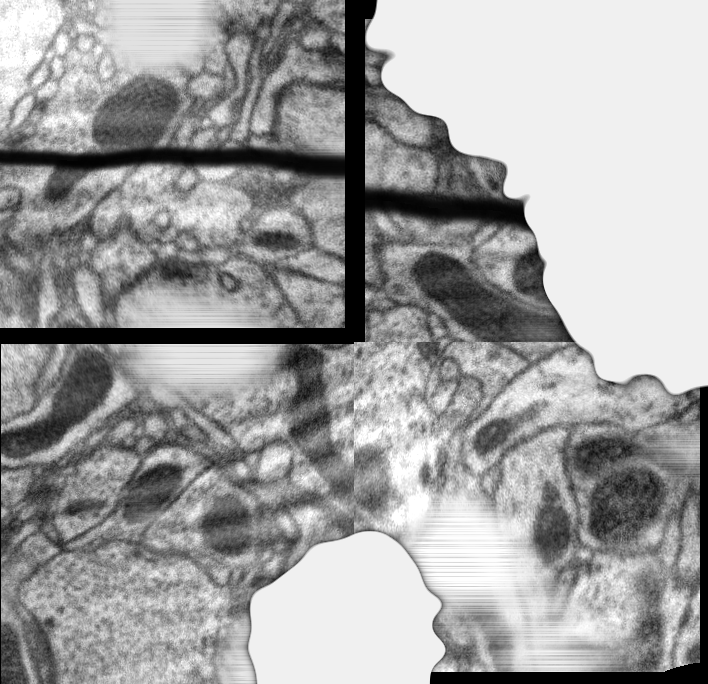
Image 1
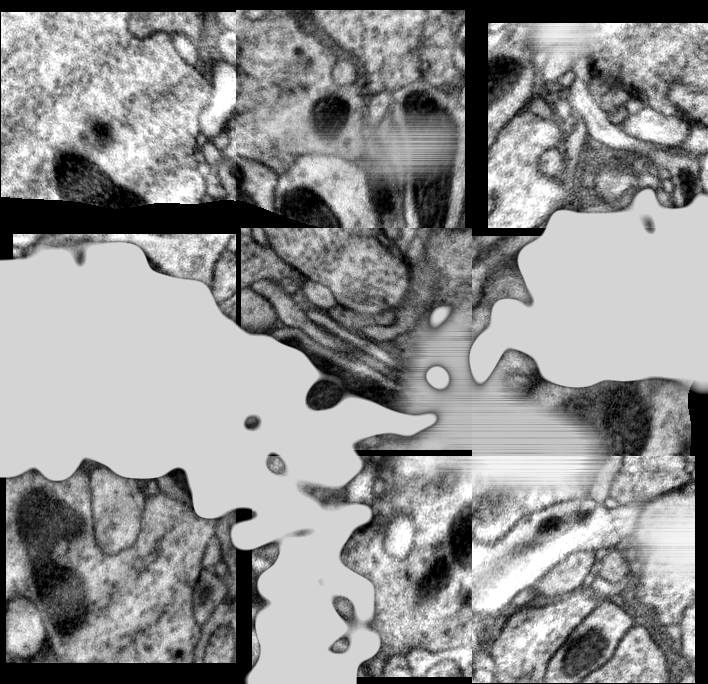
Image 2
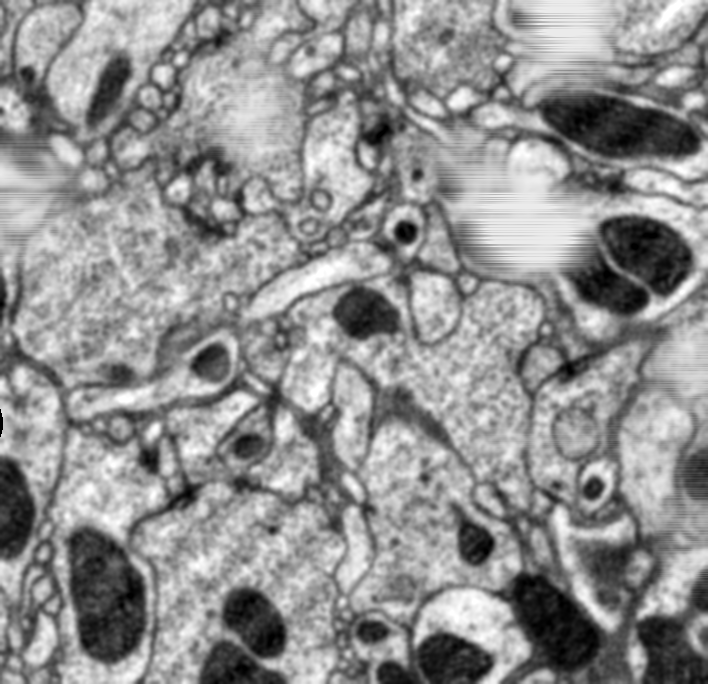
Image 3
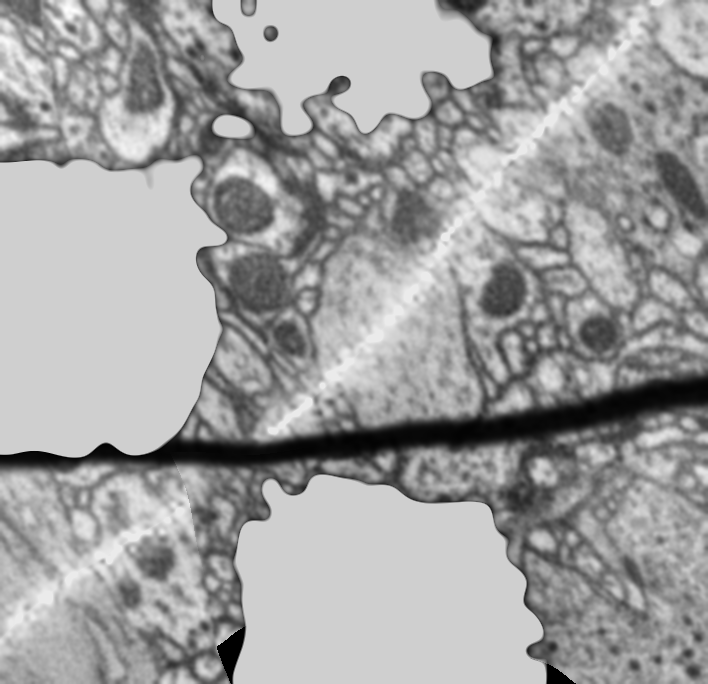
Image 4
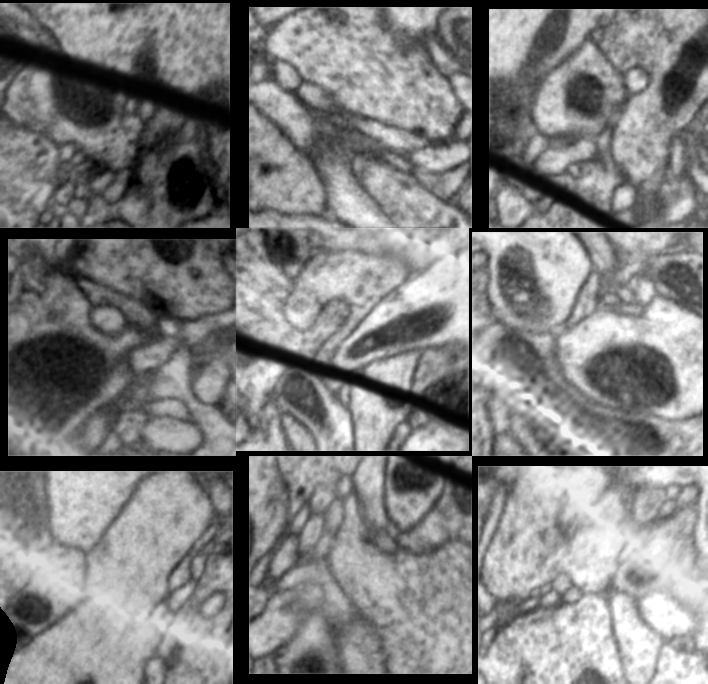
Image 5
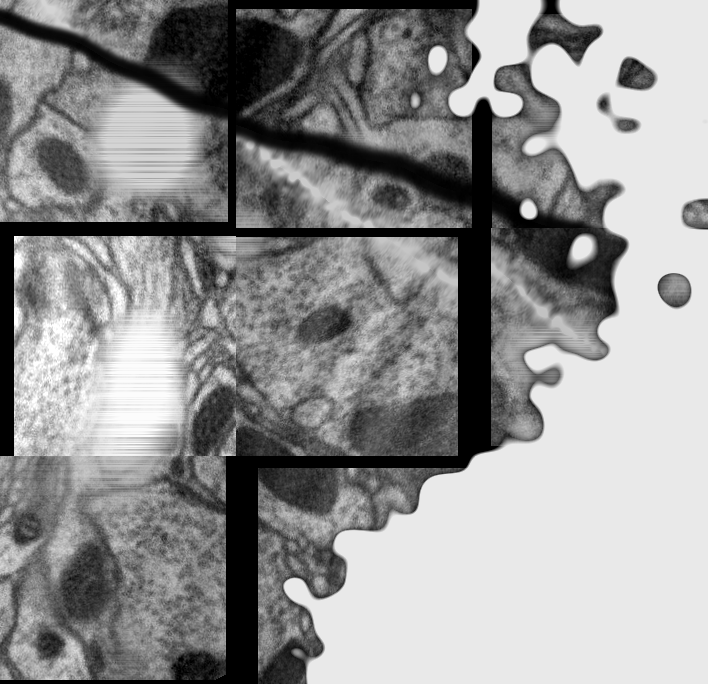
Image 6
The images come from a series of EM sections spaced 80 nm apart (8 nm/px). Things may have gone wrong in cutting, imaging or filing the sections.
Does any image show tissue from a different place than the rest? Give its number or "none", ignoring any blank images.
4

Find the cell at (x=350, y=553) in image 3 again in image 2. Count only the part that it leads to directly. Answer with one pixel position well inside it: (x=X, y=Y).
(x=229, y=84)

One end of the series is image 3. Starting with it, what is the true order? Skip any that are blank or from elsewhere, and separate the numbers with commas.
3, 2, 1, 5, 6

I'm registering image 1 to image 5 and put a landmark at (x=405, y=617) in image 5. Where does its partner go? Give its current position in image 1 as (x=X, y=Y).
(x=61, y=600)

